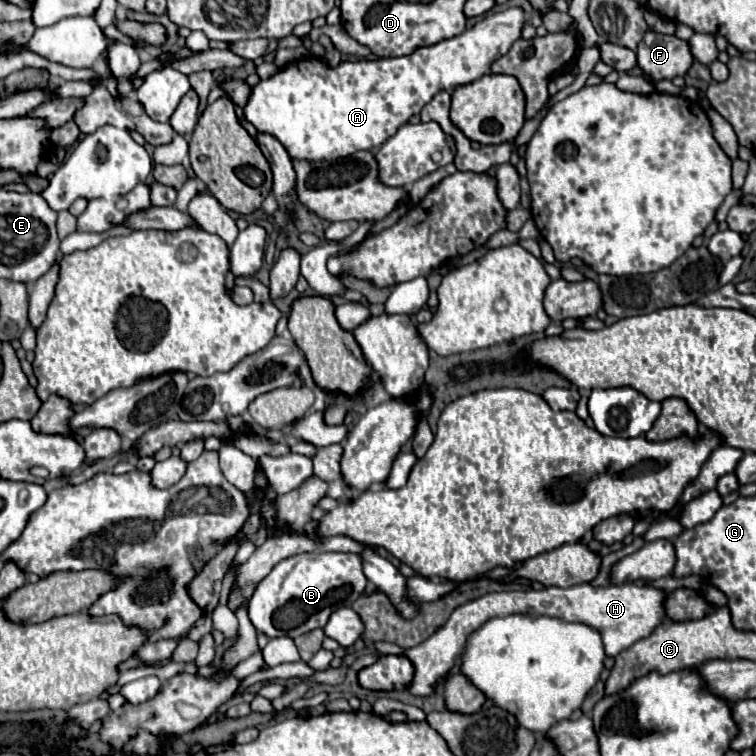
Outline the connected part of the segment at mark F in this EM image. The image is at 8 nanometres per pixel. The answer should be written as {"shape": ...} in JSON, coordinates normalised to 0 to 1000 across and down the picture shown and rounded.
{"shape":[[[865,40],[854,42],[844,58],[841,74],[844,87],[868,108],[878,103],[889,106],[892,101],[905,101],[918,82],[907,53],[886,45],[870,45]]]}

